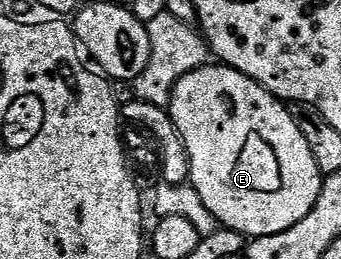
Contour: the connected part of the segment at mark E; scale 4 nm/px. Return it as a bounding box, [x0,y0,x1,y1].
[168,65,324,239]

